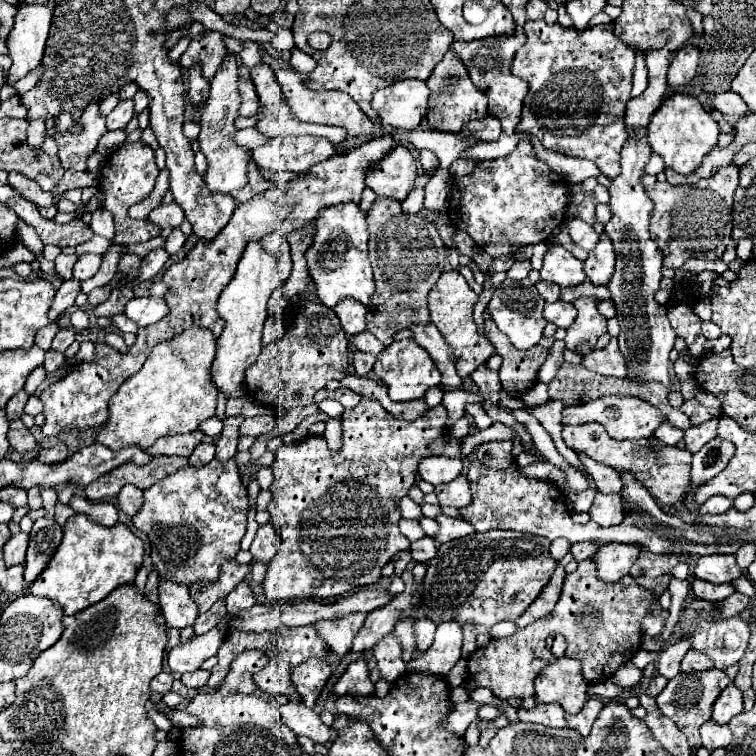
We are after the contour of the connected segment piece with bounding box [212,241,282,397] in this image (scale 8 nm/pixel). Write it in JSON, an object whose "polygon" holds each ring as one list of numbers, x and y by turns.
{"polygon":[[252,241,244,247,244,253,238,261,238,269,222,291,218,299,218,313,226,321,222,335,216,339,216,357,212,361,212,381,218,389,222,389,228,397,246,395,244,387,244,371,252,365,262,351,262,325,266,319,266,303,270,293,282,285,282,277,278,271,278,259,268,253,260,241]]}

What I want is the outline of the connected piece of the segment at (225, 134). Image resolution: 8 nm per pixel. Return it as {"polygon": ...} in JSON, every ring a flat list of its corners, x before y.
{"polygon":[[226,53,224,61,220,63,220,67,216,69,216,77,212,77,210,81,212,89,210,89,210,97,208,97,208,105,204,109,202,115,202,129,198,135,200,141,200,149,208,159,208,171,204,175,204,183,210,191,214,193,232,193,236,189,242,189,246,185,246,165,248,165,248,155,246,149,234,143,234,119,238,117,238,107,240,107,240,91,238,91,238,65,236,65,236,57,234,53]]}

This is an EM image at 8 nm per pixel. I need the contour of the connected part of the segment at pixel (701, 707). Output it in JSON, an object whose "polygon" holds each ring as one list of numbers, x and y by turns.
{"polygon":[[708,669,708,671,700,671,700,673,680,673,672,681,668,681,664,691,656,697,656,703,658,703,660,711,666,717,670,717,680,727,680,731,688,737,690,747,700,747,698,727,710,719,712,703,724,691,724,687,728,683,730,683,730,679,720,669]]}

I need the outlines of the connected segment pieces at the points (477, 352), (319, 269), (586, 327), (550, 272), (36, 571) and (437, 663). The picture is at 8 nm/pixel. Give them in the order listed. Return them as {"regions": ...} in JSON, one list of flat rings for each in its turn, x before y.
{"regions":[[[446,271,440,275,438,283,432,287,428,293,428,309,430,309,430,319,438,327,438,331,444,335,446,343,452,347,456,355,456,369,462,379,470,377,482,363,488,361,488,357,494,353,492,343,482,337,474,325,472,319,472,307,478,301,478,295,470,289,466,279,458,271]],[[344,203,320,211,314,221,316,235,306,251,308,273,316,285,316,295,326,307,334,307,344,297,354,297,356,301,368,305,374,295,372,265,368,261,368,227,366,213,358,209,356,203]],[[576,299,574,307,578,309,578,315,566,331,566,349,588,353,590,349,594,349,598,337,606,333,606,319,598,313,594,299]],[[550,245,550,249,544,255,540,279,552,281,560,287,574,287,574,285,580,285,586,279,586,275,582,271,580,259,576,259,562,245]],[[38,519,30,531,30,543,26,551,26,565,24,565,24,581,30,585,40,577,40,573,48,567,54,551,62,541,62,529,54,519]],[[448,621,436,629,432,647,410,659,406,667,408,671,446,677,448,671,454,667,454,663,460,659,460,649,462,649,462,627,456,621]]]}

